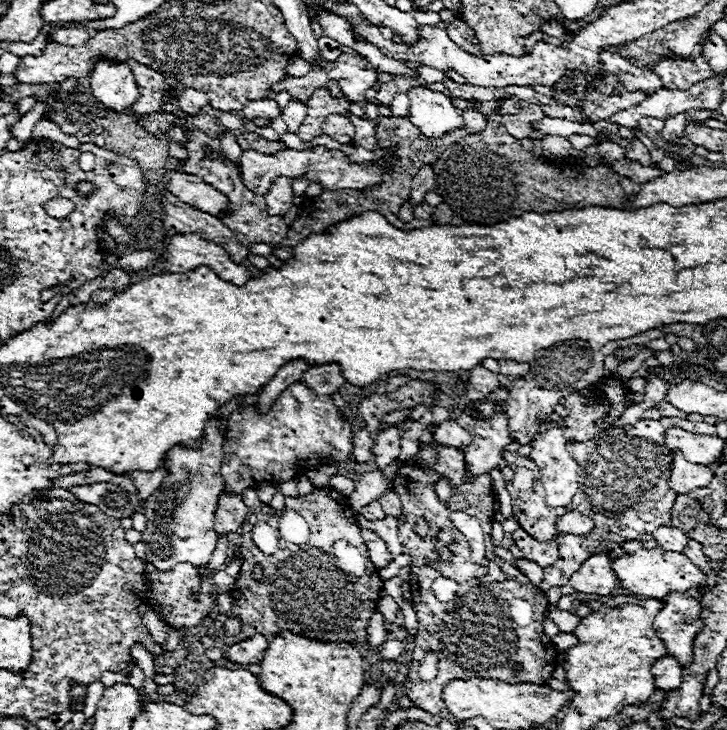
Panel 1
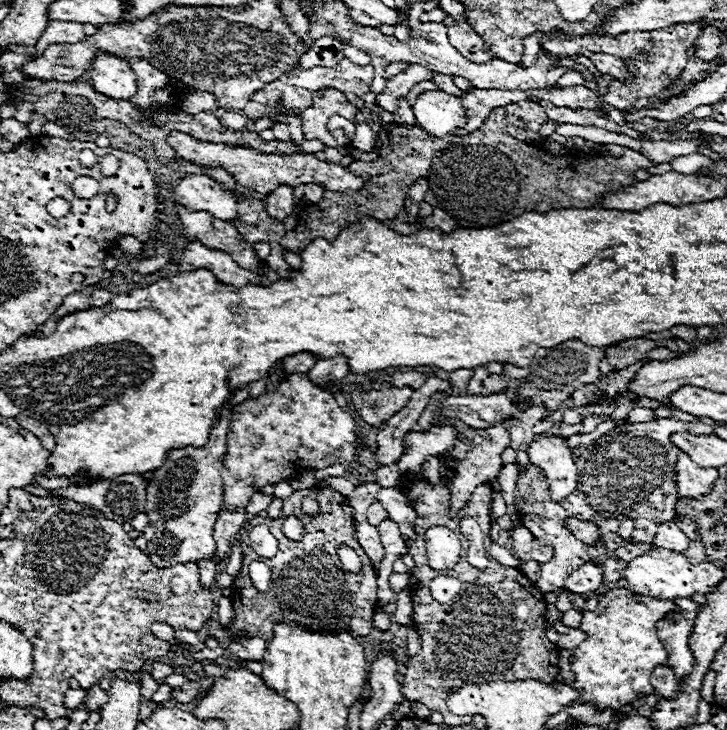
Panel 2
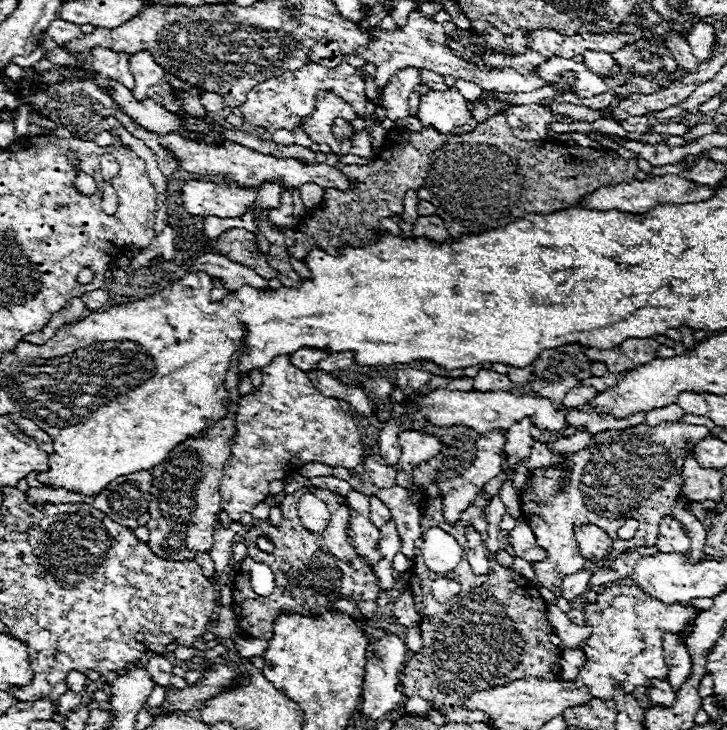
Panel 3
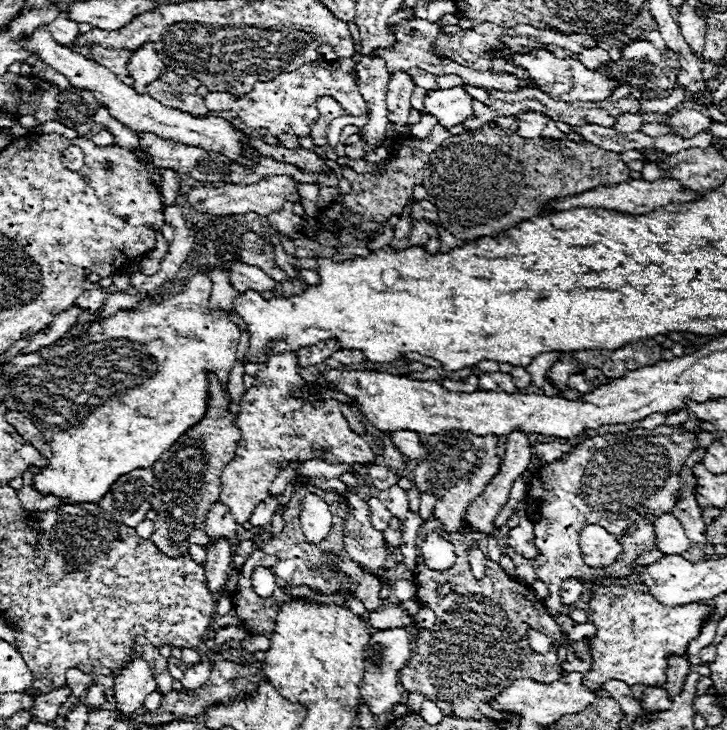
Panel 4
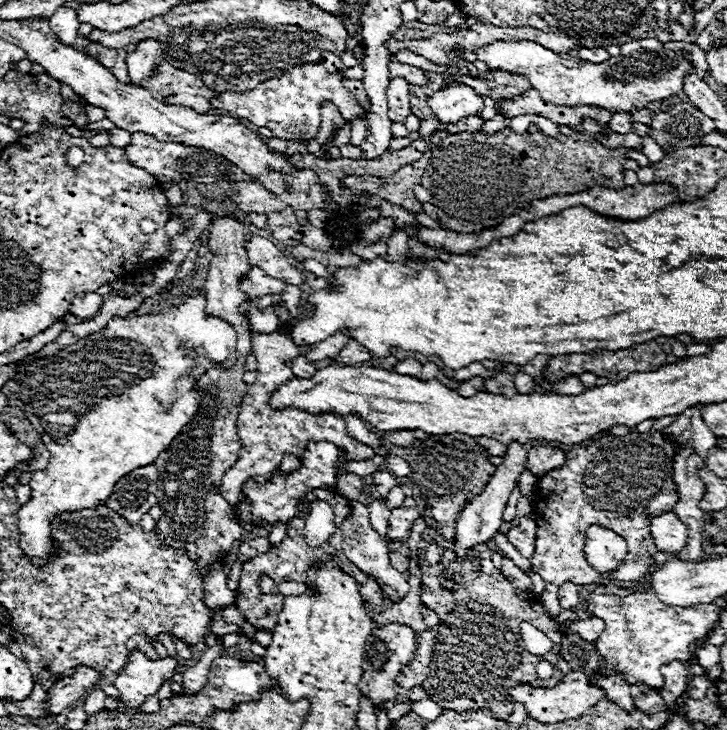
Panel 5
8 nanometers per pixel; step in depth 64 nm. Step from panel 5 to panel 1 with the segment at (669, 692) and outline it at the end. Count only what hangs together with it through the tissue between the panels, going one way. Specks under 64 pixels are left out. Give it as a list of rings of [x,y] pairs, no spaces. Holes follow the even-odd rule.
[[[670,594],[654,620],[658,638],[662,638],[668,654],[678,660],[680,668],[692,662],[692,638],[702,630],[700,610],[700,602],[690,594]]]

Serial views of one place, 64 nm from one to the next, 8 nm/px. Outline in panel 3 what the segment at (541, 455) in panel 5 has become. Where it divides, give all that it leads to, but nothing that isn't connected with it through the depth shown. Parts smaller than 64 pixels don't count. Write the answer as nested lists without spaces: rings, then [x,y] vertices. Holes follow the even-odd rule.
[[[578,432],[578,434],[572,434],[572,436],[564,436],[564,438],[558,438],[556,442],[548,444],[550,452],[576,452],[576,450],[582,450],[590,444],[592,440],[592,434],[588,432]]]

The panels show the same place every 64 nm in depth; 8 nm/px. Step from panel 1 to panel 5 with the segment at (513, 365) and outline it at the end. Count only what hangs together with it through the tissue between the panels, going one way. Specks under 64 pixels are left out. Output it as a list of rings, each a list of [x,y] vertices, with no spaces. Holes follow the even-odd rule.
[[[518,372],[516,376],[514,376],[514,384],[516,384],[516,388],[518,388],[518,392],[520,394],[532,394],[534,392],[534,382],[532,382],[532,378],[528,376],[528,374],[524,374],[524,372]]]

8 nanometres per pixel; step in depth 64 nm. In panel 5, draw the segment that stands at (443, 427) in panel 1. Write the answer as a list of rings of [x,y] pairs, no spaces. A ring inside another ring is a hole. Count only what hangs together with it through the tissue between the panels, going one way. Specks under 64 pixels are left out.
[[[396,430],[396,432],[386,432],[384,434],[386,442],[392,442],[396,446],[412,446],[414,444],[414,430]]]

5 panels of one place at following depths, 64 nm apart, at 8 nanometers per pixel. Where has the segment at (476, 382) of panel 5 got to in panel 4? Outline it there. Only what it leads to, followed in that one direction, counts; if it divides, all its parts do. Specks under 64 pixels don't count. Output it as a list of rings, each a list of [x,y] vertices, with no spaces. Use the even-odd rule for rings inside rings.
[[[472,374],[472,376],[468,376],[468,378],[464,378],[464,380],[458,380],[458,382],[444,378],[440,384],[442,384],[444,388],[452,390],[452,392],[464,392],[464,394],[470,394],[470,392],[476,392],[476,390],[478,390],[478,376]]]

